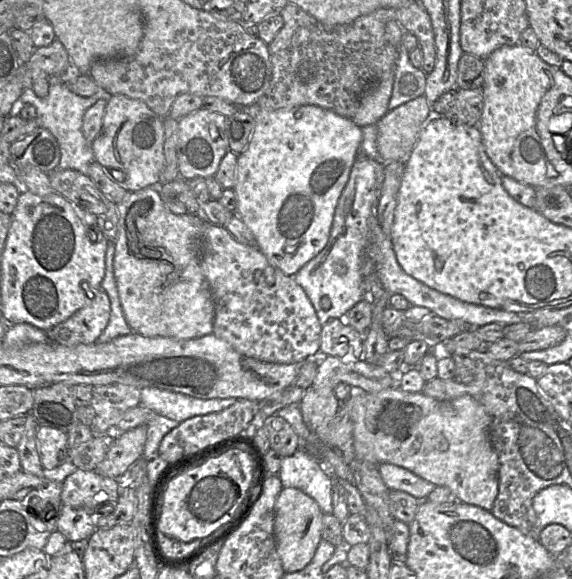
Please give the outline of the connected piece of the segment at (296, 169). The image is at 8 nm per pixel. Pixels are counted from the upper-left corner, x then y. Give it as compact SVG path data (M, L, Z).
M301 105L278 110L260 109L254 113L255 127L245 150L238 155L236 165L236 182L233 188L236 198L236 214L251 230L255 237L257 248L268 261L280 269L285 275L293 276L305 264L313 259L328 243L337 201L347 184L351 168L355 162L362 141L362 129L352 119L342 117L330 110L317 105Z

